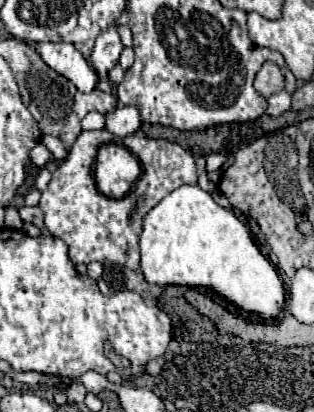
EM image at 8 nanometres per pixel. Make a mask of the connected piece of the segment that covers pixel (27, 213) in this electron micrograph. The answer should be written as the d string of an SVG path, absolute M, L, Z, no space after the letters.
M24 206L24 208L18 210L18 214L20 214L22 222L34 224L34 226L38 226L38 228L44 226L44 216L42 216L42 210L40 210L38 206L34 206L34 208L26 208L26 206Z

